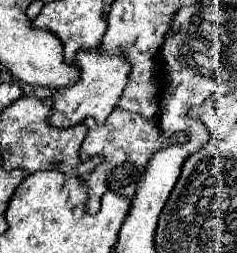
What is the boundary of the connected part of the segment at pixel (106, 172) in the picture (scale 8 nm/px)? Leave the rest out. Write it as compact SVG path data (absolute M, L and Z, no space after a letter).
M115 108L109 114L105 124L97 124L97 122L93 122L93 118L85 118L83 124L87 126L89 132L87 132L87 138L83 140L83 146L79 150L81 160L89 160L93 156L103 156L103 160L105 160L89 174L89 180L85 182L87 194L89 194L85 210L89 210L89 214L99 212L101 196L105 192L115 192L115 194L121 194L125 198L131 198L135 194L135 188L137 188L141 174L145 172L149 158L173 142L185 142L187 140L185 134L165 138L165 136L161 136L157 120L145 120L139 114L131 114L131 112L125 112L119 108Z

